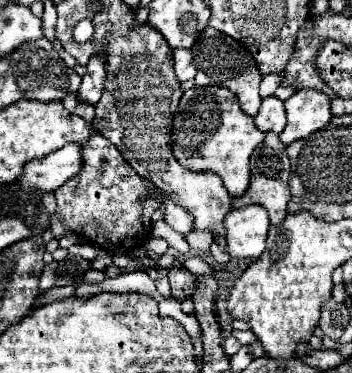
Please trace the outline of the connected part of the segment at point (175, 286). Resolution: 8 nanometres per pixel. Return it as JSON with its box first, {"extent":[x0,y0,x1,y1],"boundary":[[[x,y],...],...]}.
{"extent":[167,268,195,300],"boundary":[[[172,268],[168,270],[167,275],[170,286],[171,296],[175,300],[187,300],[193,296],[193,290],[195,290],[195,276],[185,270],[185,268]]]}

